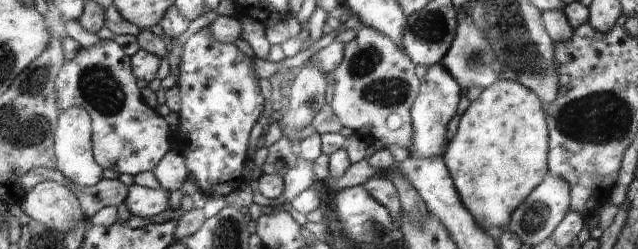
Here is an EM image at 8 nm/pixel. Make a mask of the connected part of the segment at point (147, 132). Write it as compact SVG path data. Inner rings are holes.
M100 39L100 44L92 48L83 48L72 61L67 61L63 72L59 74L57 81L60 106L65 109L82 106L91 114L91 139L94 160L108 170L114 170L118 174L137 174L153 171L156 165L170 150L168 142L168 124L164 118L160 118L154 108L148 108L142 102L142 94L138 88L138 82L130 70L130 56L124 54L124 50L114 40Z

